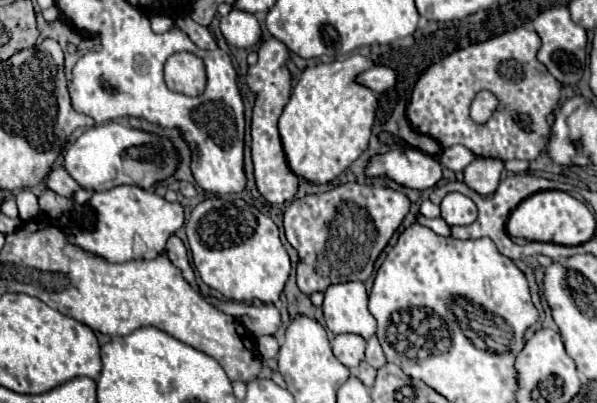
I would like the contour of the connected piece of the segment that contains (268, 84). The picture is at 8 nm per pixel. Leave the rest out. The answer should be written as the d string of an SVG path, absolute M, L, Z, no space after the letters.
M266 38L258 48L258 62L248 66L246 84L250 92L256 94L256 104L252 112L252 162L254 162L254 176L260 194L272 204L286 204L296 196L298 190L298 176L288 168L280 134L278 134L278 116L286 106L292 86L290 86L290 72L286 62L290 58L290 50L276 38Z

